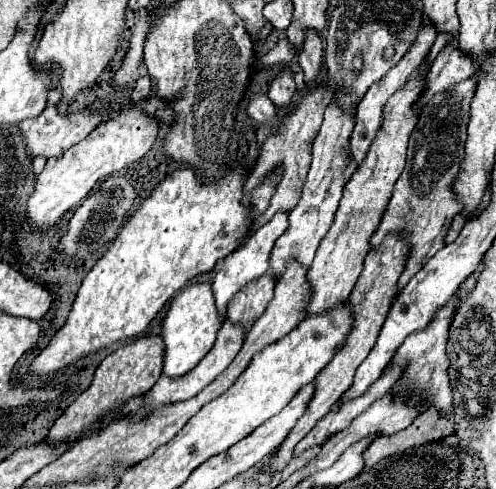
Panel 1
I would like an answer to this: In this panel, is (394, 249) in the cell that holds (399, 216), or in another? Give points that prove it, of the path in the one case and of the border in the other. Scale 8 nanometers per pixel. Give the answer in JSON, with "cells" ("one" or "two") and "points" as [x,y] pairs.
{"cells":"two","points":[[369,251],[380,249],[384,239],[390,235],[397,235],[403,242],[406,242],[408,256],[404,270],[397,282],[398,295]]}

